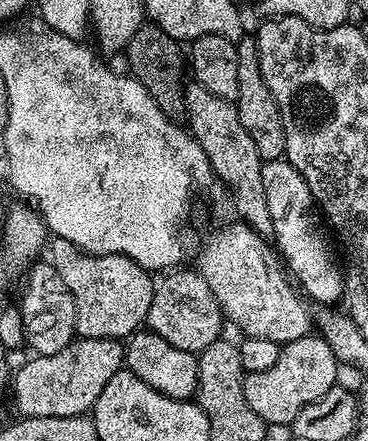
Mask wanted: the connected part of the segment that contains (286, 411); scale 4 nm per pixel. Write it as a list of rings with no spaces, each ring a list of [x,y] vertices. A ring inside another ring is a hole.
[[[309,333],[298,341],[283,344],[280,356],[274,365],[270,365],[270,369],[245,374],[246,405],[250,405],[250,409],[254,409],[254,413],[258,413],[266,425],[291,425],[306,405],[325,398],[330,389],[337,386],[339,379],[336,378],[340,371],[342,365],[334,357],[334,349],[330,349],[330,345],[326,345],[319,334]]]

